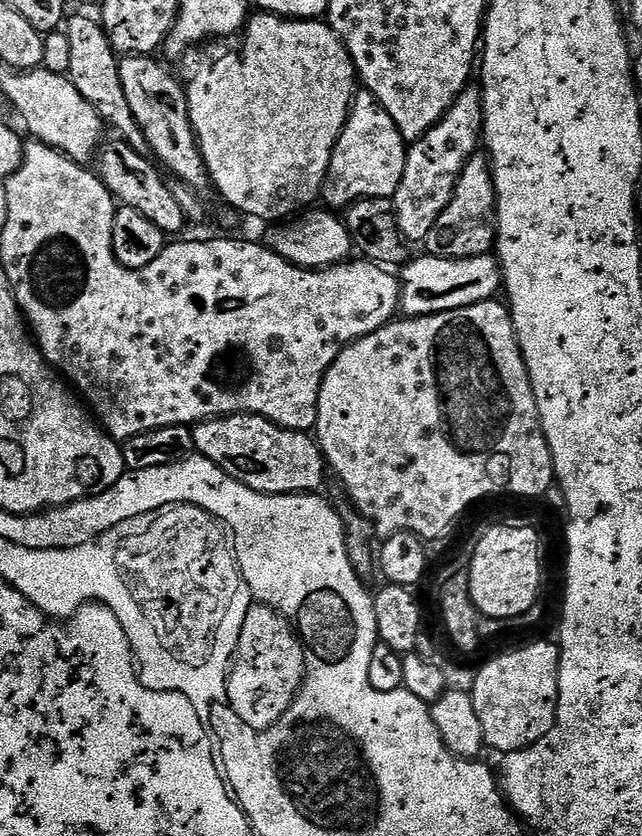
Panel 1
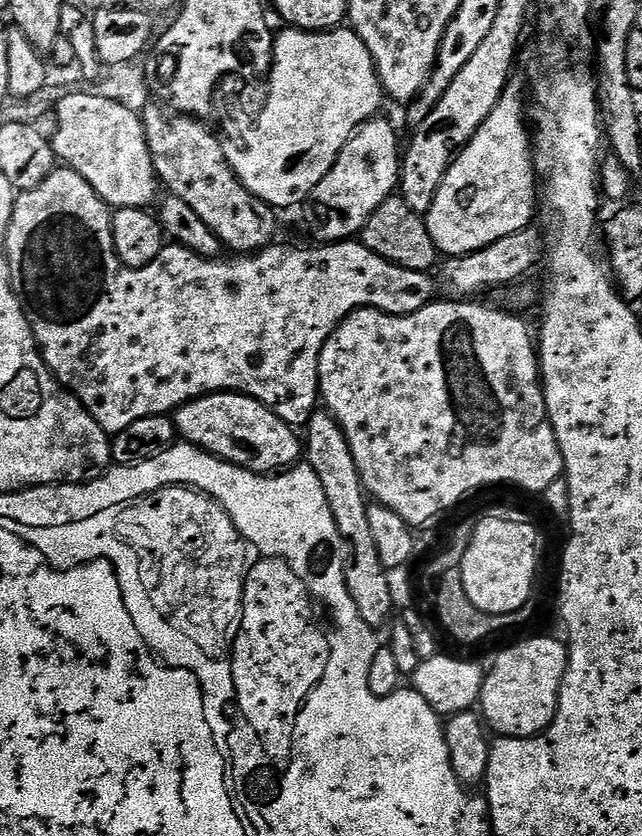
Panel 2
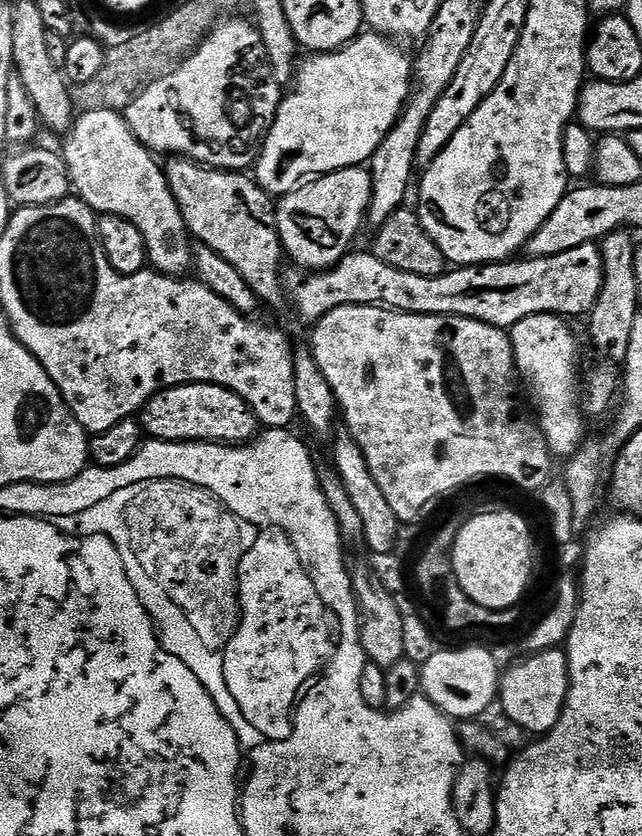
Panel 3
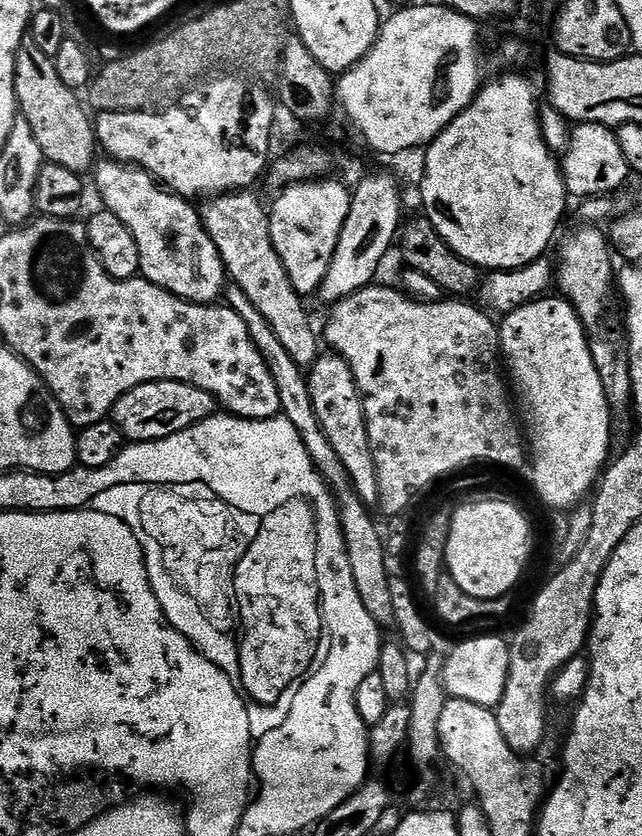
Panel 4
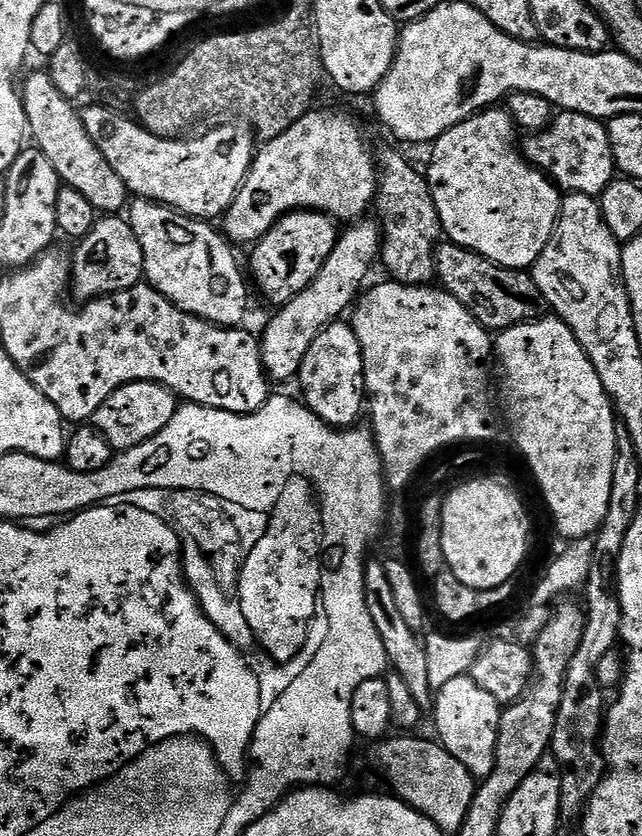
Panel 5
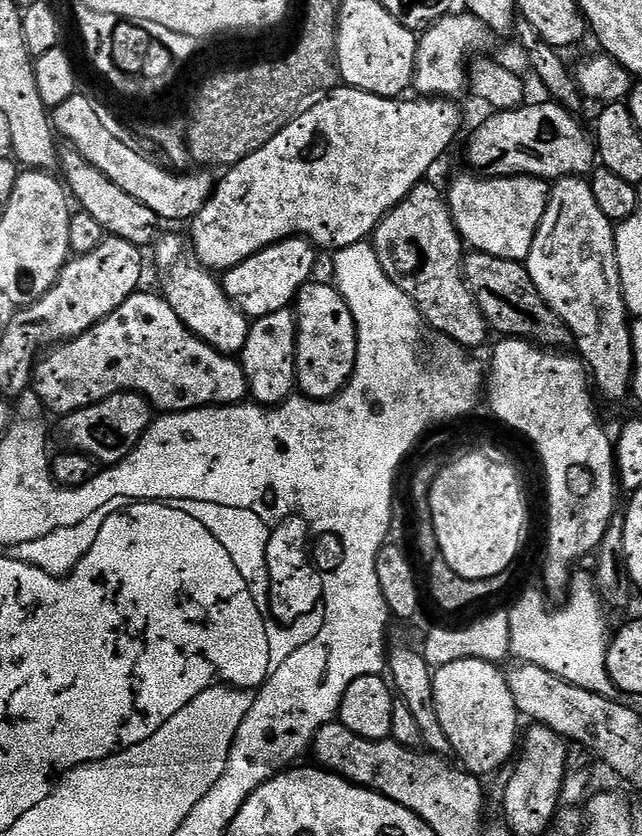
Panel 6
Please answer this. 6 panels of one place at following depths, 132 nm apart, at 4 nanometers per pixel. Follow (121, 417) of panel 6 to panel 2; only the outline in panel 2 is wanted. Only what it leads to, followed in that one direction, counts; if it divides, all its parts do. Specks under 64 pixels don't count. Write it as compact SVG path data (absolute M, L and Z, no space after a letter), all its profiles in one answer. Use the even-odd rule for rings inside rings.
M209 392L207 396L188 400L176 409L174 423L181 441L228 464L237 464L247 472L276 474L293 467L302 456L302 440L297 429L282 422L262 402L240 392Z

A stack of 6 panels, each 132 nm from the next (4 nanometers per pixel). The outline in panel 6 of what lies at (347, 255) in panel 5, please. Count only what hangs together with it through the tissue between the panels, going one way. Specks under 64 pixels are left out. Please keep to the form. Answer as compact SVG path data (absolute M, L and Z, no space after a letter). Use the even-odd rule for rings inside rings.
M291 307L252 320L246 346L238 354L246 374L248 396L257 404L283 404L297 391L296 386L296 313Z

